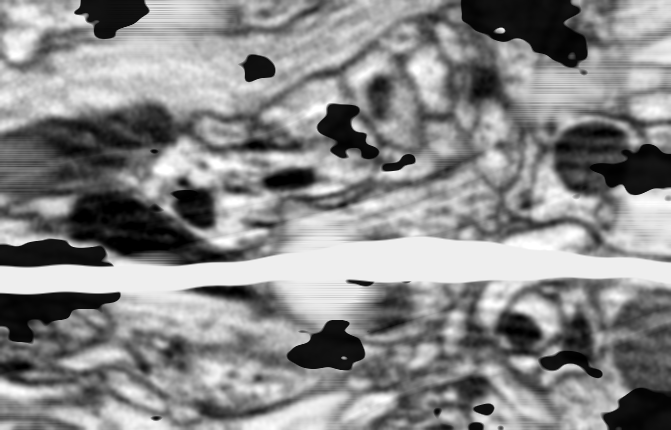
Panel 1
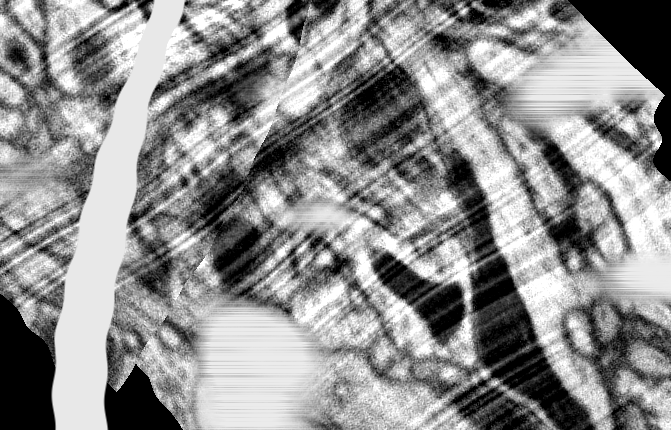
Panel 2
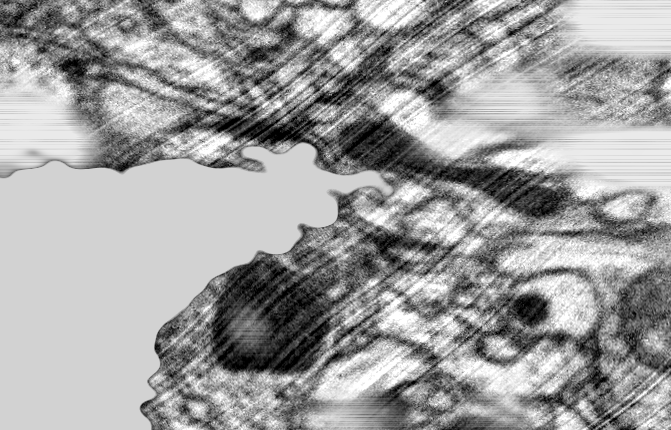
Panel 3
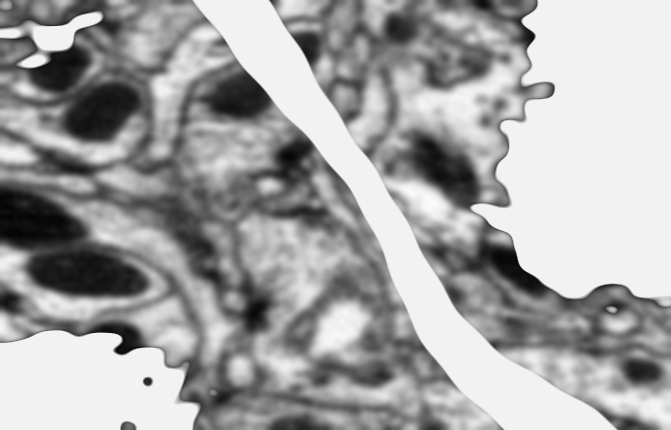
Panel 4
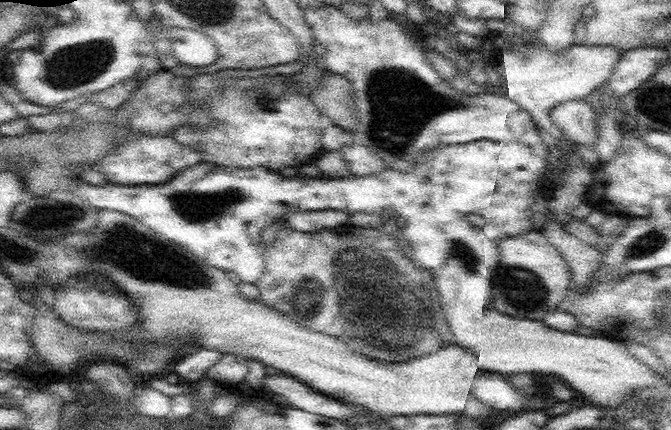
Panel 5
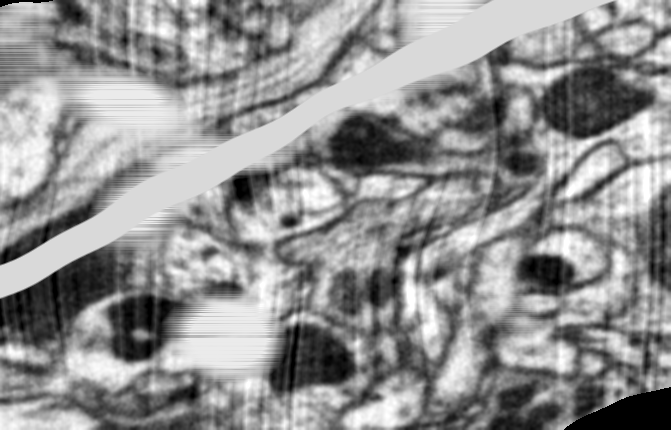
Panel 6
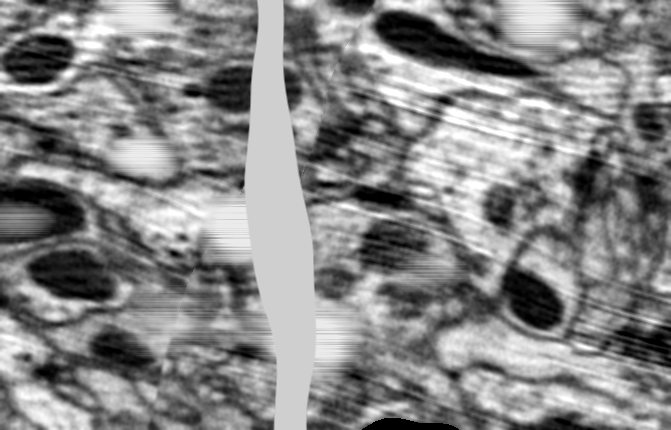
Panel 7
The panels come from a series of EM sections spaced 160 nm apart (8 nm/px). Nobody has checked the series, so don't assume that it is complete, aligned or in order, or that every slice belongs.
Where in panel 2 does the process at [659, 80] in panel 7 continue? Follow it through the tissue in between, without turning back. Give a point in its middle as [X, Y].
[1, 87]

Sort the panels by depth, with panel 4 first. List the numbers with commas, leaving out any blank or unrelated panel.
4, 7, 5, 2, 1, 6, 3

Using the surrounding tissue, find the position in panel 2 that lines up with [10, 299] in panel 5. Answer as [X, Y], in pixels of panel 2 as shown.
[619, 406]

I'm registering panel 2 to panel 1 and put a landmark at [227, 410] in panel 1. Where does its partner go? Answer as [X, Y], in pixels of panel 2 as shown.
[569, 167]

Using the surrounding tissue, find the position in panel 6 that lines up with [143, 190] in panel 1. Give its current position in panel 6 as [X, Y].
[169, 285]

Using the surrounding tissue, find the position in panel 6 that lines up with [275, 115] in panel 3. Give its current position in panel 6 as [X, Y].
[235, 121]

